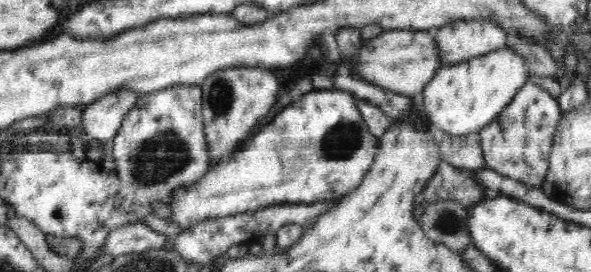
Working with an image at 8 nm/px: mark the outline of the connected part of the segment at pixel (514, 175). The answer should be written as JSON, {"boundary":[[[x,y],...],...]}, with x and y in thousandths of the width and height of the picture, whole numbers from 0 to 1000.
{"boundary":[[[898,298],[829,456],[810,478],[821,618],[875,676],[914,695],[929,632],[929,581],[953,412],[942,360]]]}

